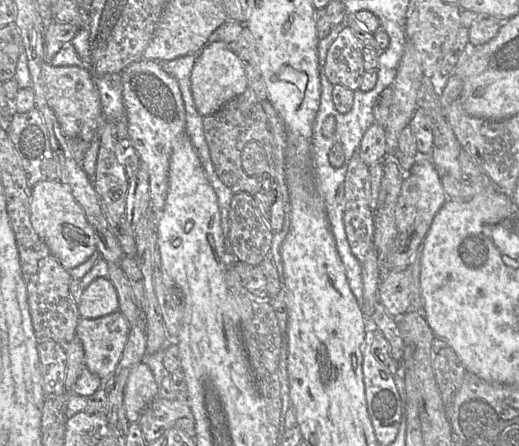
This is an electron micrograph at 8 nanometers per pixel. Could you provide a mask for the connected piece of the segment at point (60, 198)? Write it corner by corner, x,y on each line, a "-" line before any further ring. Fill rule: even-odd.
41,181
31,189
30,220
40,239
47,245
51,254
70,270
84,263
97,251
93,230
86,216
69,188
56,181

